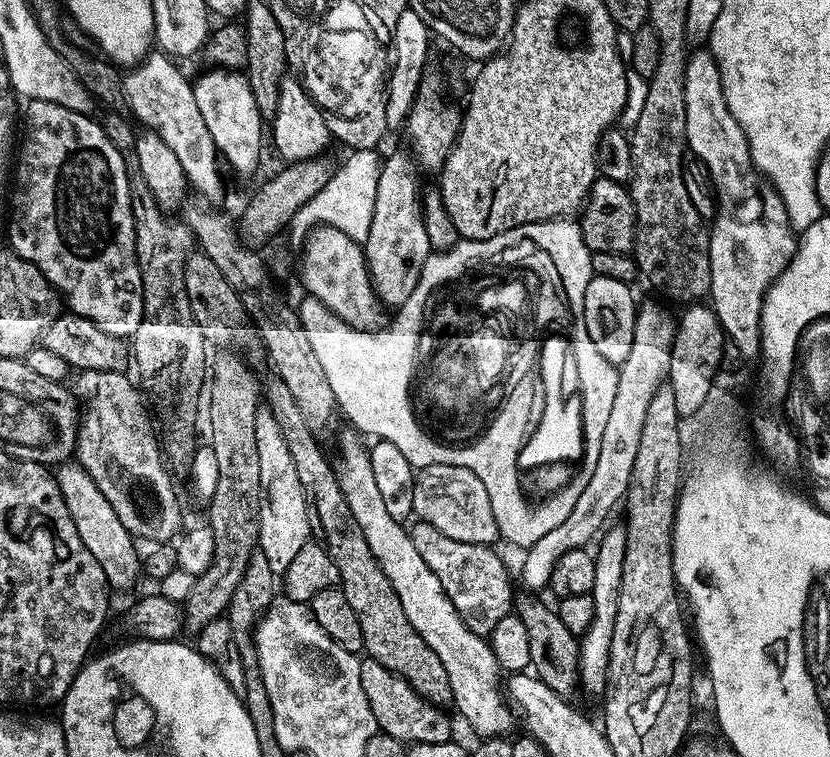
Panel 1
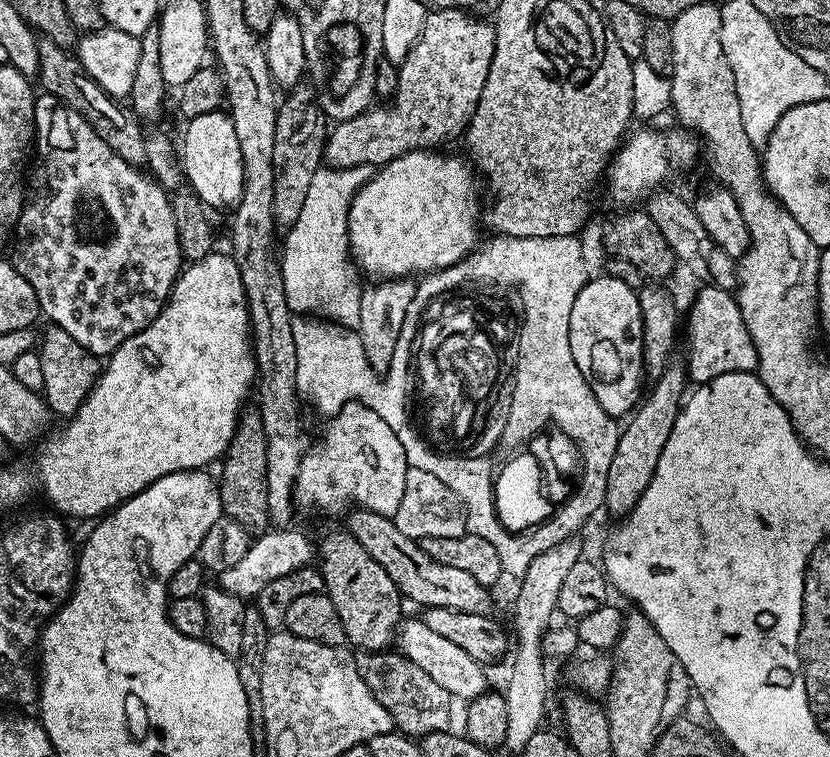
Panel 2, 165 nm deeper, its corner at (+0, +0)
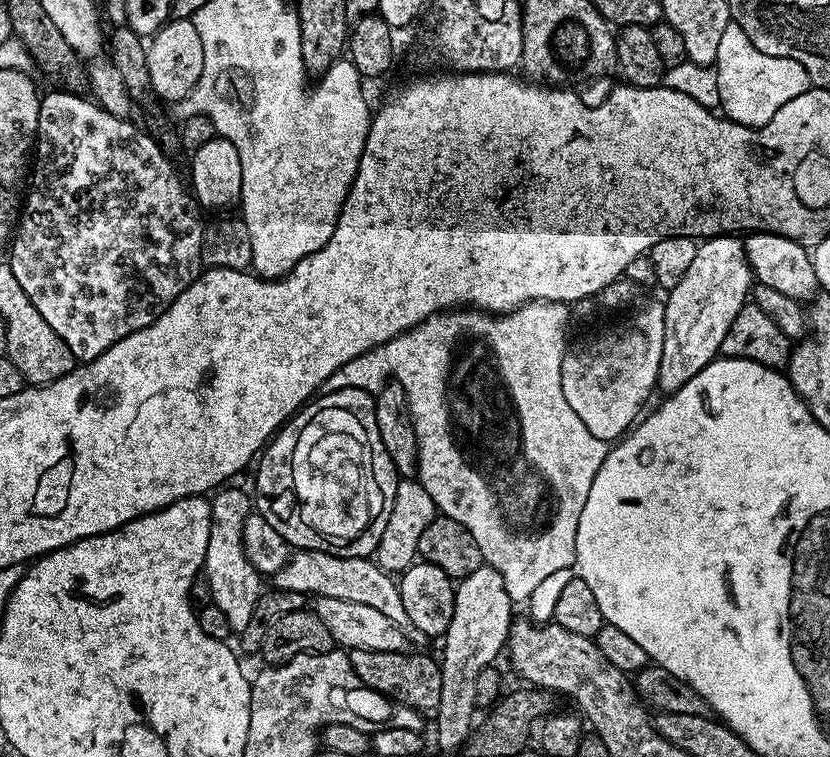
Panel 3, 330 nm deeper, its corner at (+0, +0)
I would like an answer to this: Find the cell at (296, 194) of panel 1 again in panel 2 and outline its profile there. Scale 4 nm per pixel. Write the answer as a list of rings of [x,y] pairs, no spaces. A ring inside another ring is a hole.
[[[438,8],[424,17],[422,34],[418,42],[398,65],[396,92],[379,108],[373,106],[367,112],[349,120],[341,120],[331,129],[324,144],[324,160],[329,168],[353,168],[354,166],[383,166],[407,152],[432,150],[447,136],[456,136],[467,129],[472,121],[478,98],[482,98],[482,86],[486,86],[486,74],[490,74],[490,62],[494,58],[496,30],[484,18],[477,18],[461,8]]]

